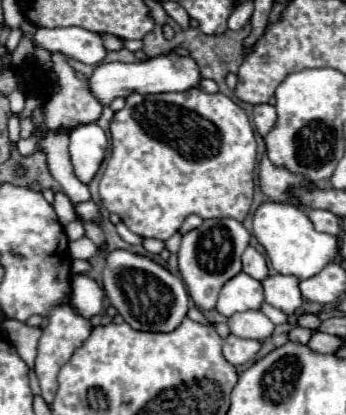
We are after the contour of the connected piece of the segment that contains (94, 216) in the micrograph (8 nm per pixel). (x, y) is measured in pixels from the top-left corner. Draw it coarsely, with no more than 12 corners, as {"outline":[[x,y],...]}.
{"outline":[[92,200],[76,206],[82,222],[100,224],[100,208]]}

